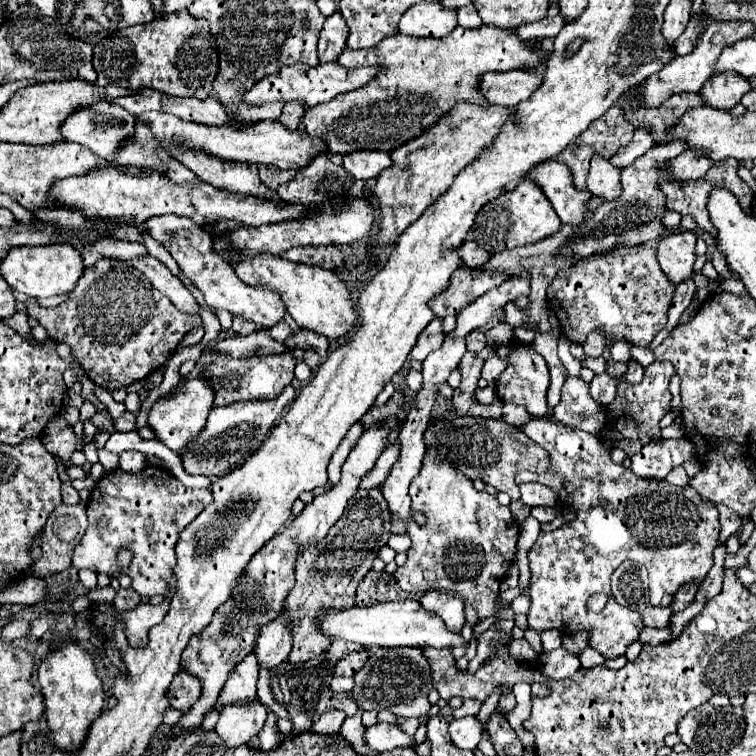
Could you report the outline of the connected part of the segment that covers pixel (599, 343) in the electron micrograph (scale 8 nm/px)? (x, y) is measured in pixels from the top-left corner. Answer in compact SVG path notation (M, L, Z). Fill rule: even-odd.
M591 332L583 344L585 354L587 356L601 356L601 352L605 350L605 336L601 336L601 332Z

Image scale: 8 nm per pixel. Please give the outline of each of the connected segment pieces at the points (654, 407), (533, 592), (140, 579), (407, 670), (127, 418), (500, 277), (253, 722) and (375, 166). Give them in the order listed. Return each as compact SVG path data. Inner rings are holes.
M619 340L617 344L613 344L613 356L608 361L607 373L617 381L617 396L615 400L607 406L607 422L605 428L597 434L599 440L607 446L607 448L621 448L629 458L635 456L645 444L657 442L661 440L661 428L659 422L661 418L671 410L671 392L669 392L669 380L675 374L673 364L669 362L659 362L655 360L653 364L649 364L645 368L645 378L635 384L635 386L627 386L620 382L620 368L622 375L626 372L627 363L625 360L631 360L631 346L627 340Z
M533 418L521 430L533 442L537 442L541 448L549 452L551 466L547 474L519 472L517 484L541 482L557 494L559 502L565 508L575 510L575 518L571 522L565 522L561 528L549 534L541 532L537 542L529 550L531 580L529 580L529 588L523 590L523 594L529 596L531 600L531 606L527 612L529 628L539 634L545 630L559 630L563 636L587 632L589 646L595 648L605 660L623 656L627 646L637 640L633 636L639 636L639 632L645 625L638 612L619 606L613 600L611 574L617 570L617 566L623 560L635 560L639 564L645 564L649 570L649 580L651 580L651 586L649 586L651 604L668 607L673 600L673 594L679 590L679 586L701 582L707 576L709 568L713 566L713 548L717 546L719 530L721 530L717 508L701 500L701 496L697 496L697 492L693 492L693 488L689 486L679 488L665 480L649 482L645 478L637 478L629 468L621 464L613 464L609 450L597 440L595 434L587 434L569 426L561 426L547 418ZM597 592L605 592L609 600L599 614L593 614L587 608L587 600Z
M151 466L151 474L129 474L121 468L107 472L91 490L91 498L87 502L87 518L89 528L83 534L81 542L73 548L71 566L81 570L89 568L93 572L105 572L113 576L117 572L129 574L133 580L133 588L141 596L165 596L167 586L175 568L175 544L179 532L203 512L205 506L213 502L209 490L195 490L183 486L169 470ZM105 516L109 524L105 528L97 528L97 520ZM127 548L133 554L129 570L123 570L117 564L117 554Z
M377 648L371 652L367 664L355 674L355 686L349 690L351 698L357 698L361 710L389 710L397 716L427 716L431 704L427 700L433 690L433 674L429 672L429 660L425 660L423 650L419 648Z
M125 412L119 420L115 420L117 432L131 432L131 430L135 430L137 428L135 420L137 420L137 416L133 412Z
M457 270L449 280L449 288L433 296L433 300L429 300L429 308L439 318L457 314L465 304L499 286L507 278L509 278L507 274L489 274L489 272L473 274L469 270Z
M261 702L253 704L253 708L237 708L237 704L229 704L229 708L221 710L215 730L225 746L237 748L247 744L263 728L265 718L267 708Z
M349 152L343 156L343 166L355 178L375 178L391 164L389 152Z

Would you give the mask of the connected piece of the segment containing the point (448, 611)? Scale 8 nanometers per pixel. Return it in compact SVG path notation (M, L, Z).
M439 590L427 592L421 598L421 606L425 610L431 610L431 612L439 614L443 618L443 622L447 624L447 628L453 630L453 632L459 632L461 626L465 624L463 602L455 596L451 596L451 594L445 594L445 592L439 592Z

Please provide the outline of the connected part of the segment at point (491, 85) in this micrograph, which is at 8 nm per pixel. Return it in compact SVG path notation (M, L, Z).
M519 70L487 72L479 80L479 90L491 104L515 108L535 92L541 80L541 74L529 74Z

